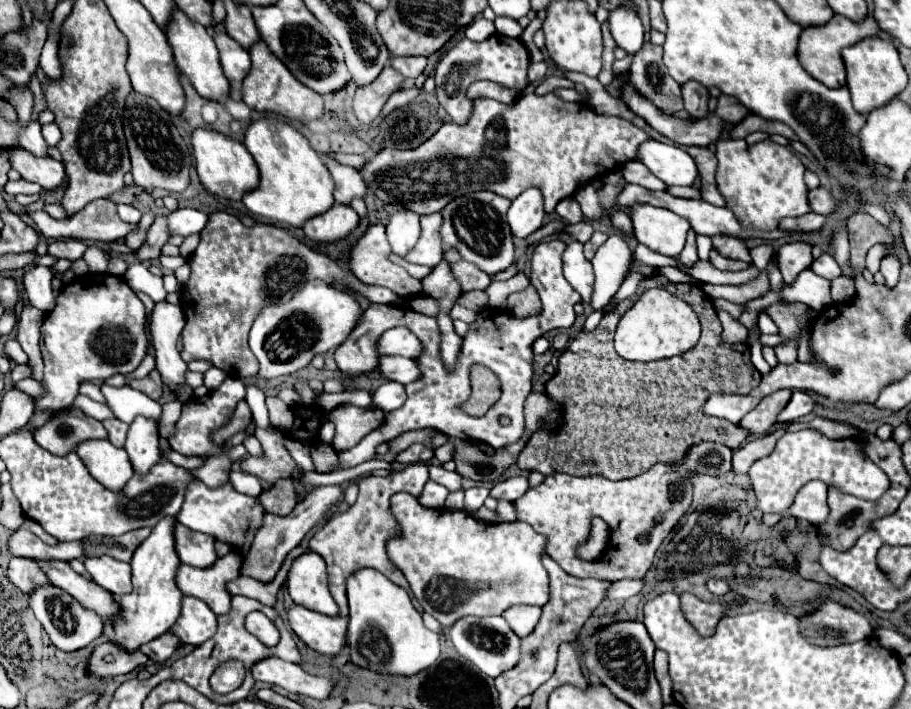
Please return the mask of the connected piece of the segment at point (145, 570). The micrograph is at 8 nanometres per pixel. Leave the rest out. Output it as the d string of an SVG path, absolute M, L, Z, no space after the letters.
M175 518L161 520L151 536L135 550L131 568L133 568L133 590L131 594L113 596L119 606L119 618L105 622L105 634L111 634L111 642L127 652L139 650L141 644L155 640L165 634L177 620L181 612L181 590L175 584L175 572L179 568L179 558L173 544L173 524Z

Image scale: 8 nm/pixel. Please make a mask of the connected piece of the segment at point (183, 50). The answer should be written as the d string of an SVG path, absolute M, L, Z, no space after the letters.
M175 8L173 12L173 18L167 24L165 36L167 36L169 46L173 48L173 56L175 56L175 64L179 72L191 80L191 84L203 98L221 102L229 94L229 80L225 80L225 74L221 72L219 52L213 42L213 36L201 24L189 20L179 8Z

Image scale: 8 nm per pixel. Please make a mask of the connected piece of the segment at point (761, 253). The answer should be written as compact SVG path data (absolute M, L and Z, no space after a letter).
M761 244L761 246L755 246L751 250L751 258L753 258L753 264L759 268L759 270L765 270L767 262L771 260L773 256L773 248L769 244Z

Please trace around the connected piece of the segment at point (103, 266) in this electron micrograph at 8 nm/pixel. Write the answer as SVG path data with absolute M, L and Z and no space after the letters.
M89 246L83 260L87 262L91 272L107 272L107 264L109 264L109 252L99 248L99 246Z

